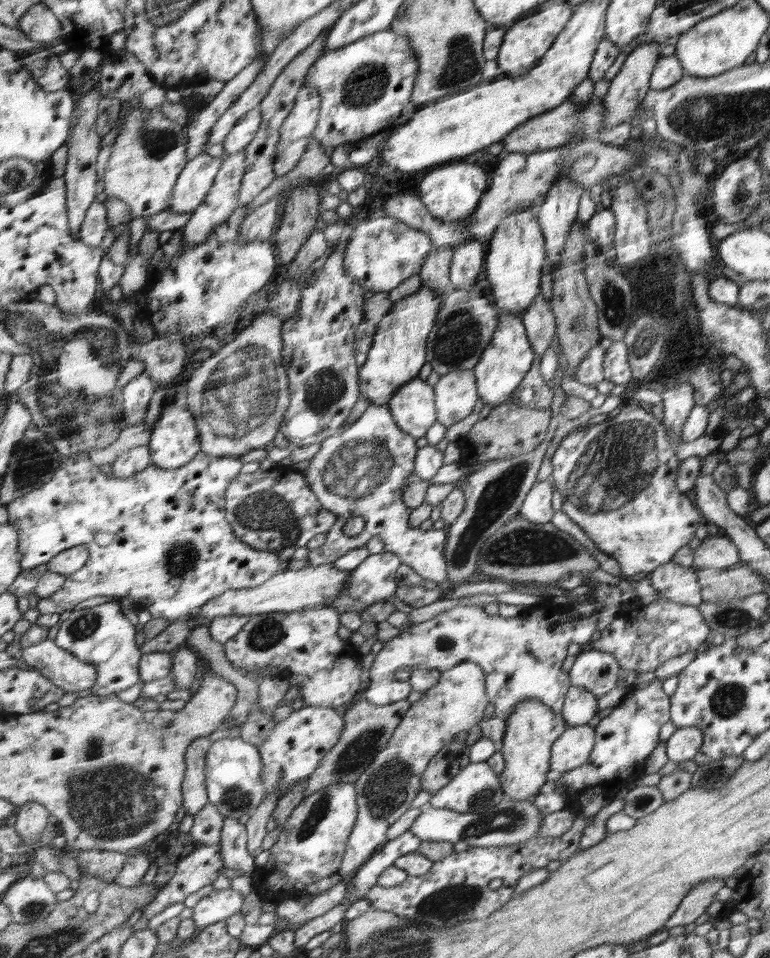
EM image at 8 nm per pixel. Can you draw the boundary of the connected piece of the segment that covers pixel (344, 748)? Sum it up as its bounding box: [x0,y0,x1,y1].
[303,699,412,798]

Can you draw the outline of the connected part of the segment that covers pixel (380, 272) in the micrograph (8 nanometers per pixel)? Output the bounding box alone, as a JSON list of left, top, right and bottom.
[345,216,435,294]

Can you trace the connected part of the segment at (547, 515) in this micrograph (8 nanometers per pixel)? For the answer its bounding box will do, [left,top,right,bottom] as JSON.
[520,478,555,524]

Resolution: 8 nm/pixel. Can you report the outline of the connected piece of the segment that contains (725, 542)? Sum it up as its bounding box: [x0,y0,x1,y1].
[694,536,740,570]

